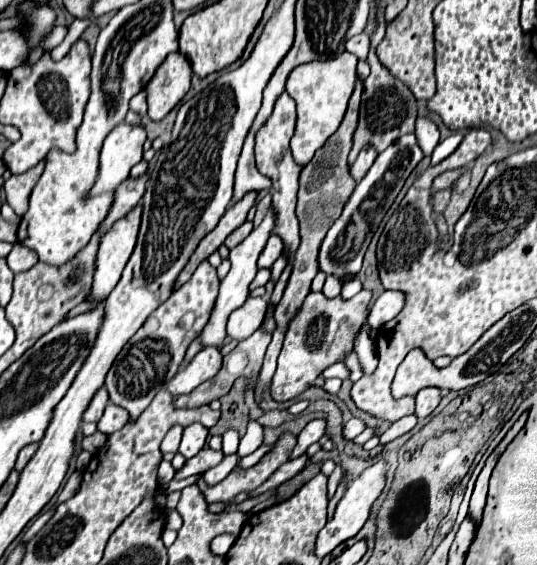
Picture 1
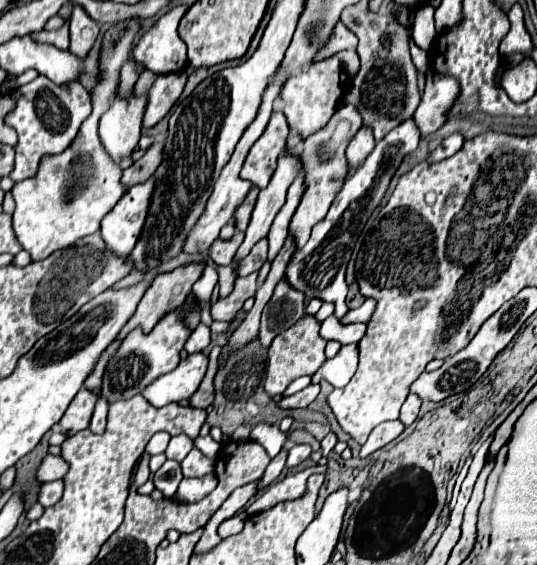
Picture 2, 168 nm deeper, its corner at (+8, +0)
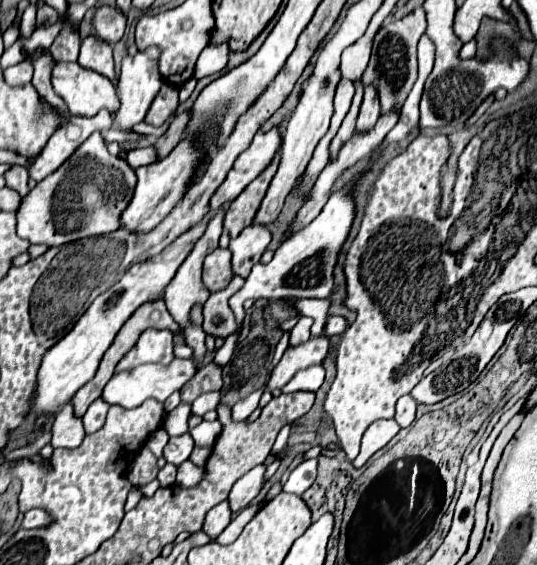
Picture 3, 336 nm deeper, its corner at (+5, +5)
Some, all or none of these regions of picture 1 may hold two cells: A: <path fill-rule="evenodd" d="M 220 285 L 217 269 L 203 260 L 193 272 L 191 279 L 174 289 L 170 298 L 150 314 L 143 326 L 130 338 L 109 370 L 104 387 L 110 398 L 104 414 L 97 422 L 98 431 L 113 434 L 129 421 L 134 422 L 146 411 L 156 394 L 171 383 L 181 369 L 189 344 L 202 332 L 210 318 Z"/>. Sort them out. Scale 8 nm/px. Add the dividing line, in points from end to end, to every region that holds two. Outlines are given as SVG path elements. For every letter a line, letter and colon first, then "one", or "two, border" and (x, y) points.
A: two, border (109, 401), (124, 407), (128, 411), (130, 420)

